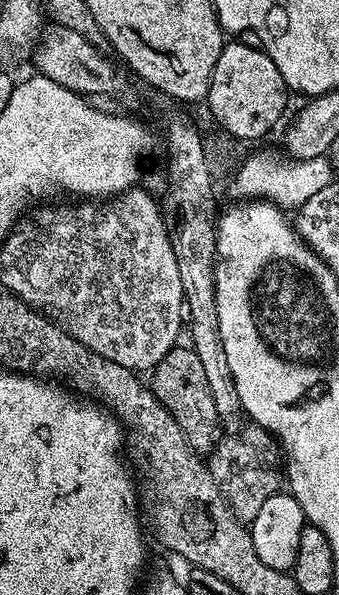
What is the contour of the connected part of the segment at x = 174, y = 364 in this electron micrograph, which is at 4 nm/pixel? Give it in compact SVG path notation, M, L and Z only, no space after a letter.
M177 345L170 353L166 353L166 357L162 357L162 361L158 361L156 368L150 372L150 390L152 396L168 410L170 417L178 421L178 429L182 429L186 441L197 455L204 457L215 449L222 431L220 418L218 411L214 409L214 397L206 382L202 360L191 346Z

